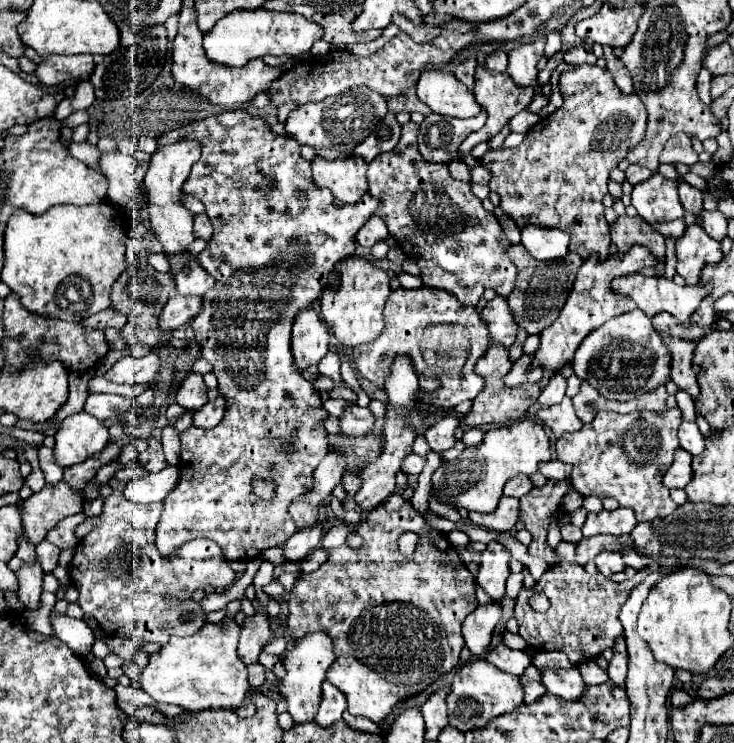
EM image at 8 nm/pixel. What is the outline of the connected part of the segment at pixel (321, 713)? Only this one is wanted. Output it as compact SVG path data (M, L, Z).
M324 682L322 684L322 702L316 714L316 722L320 726L330 726L342 718L344 710L346 710L346 696L330 682Z

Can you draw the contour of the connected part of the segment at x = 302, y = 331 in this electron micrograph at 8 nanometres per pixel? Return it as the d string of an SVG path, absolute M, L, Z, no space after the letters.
M312 308L302 310L292 326L292 352L296 368L304 370L328 352L328 328L320 322Z

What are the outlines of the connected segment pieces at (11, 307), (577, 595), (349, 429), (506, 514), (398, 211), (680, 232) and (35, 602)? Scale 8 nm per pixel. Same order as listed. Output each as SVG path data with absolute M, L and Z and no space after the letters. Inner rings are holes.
M10 292L8 298L4 300L2 320L6 322L6 334L2 344L2 348L6 350L6 364L18 364L18 356L22 356L26 348L38 348L38 352L42 352L46 360L62 360L62 364L70 372L88 372L110 350L104 338L104 330L100 328L86 330L80 322L64 322L58 318L46 318L46 316L34 314L22 306L20 296L14 292Z
M566 562L556 564L548 568L540 578L540 582L534 586L536 590L544 592L552 602L546 613L537 613L528 606L528 598L533 595L532 588L523 587L520 590L514 610L514 617L519 625L518 634L528 642L528 646L536 650L562 650L576 666L594 660L606 648L612 648L616 638L624 634L622 624L618 620L620 608L628 600L632 588L638 586L646 574L652 572L660 572L660 566L650 564L650 568L638 572L632 580L624 580L618 584L604 578L602 574L590 576L580 564L566 564ZM552 622L554 622L554 630L552 630Z
M352 406L340 416L340 426L346 436L364 436L368 432L374 432L374 416L370 408L360 408Z
M502 496L498 508L490 514L482 514L482 512L470 512L470 520L476 526L482 526L486 530L494 530L494 532L510 532L516 522L518 522L518 514L520 514L520 502L508 496Z
M406 122L402 124L400 142L392 152L384 152L368 164L368 182L370 196L380 202L376 216L380 216L396 242L404 248L406 256L420 266L422 280L430 288L442 288L458 298L462 306L476 306L482 292L486 288L496 288L500 296L508 296L514 290L516 282L516 266L508 256L508 248L512 246L506 238L498 218L492 212L486 212L482 200L470 192L470 184L454 180L448 164L426 162L418 152L418 124Z
M684 217L673 220L670 224L652 224L658 232L664 234L664 238L673 237L676 240L684 235L687 228Z
M22 562L22 566L16 572L18 578L18 596L26 604L26 608L36 610L40 606L40 594L42 594L42 566L40 562Z

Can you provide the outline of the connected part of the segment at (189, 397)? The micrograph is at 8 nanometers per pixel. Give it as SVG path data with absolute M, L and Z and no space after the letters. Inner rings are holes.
M190 372L186 376L186 380L180 384L180 390L178 390L178 396L176 396L176 402L186 408L186 412L194 412L198 408L202 408L208 400L206 400L206 384L202 380L200 374L194 374Z

